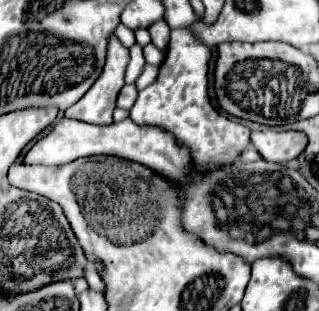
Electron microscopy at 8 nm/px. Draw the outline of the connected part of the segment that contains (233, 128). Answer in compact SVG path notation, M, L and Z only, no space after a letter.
M173 29L171 41L165 53L165 61L159 67L159 77L143 91L139 91L130 117L141 125L161 125L175 133L179 143L191 147L191 155L197 167L219 167L233 163L249 143L249 129L231 121L215 111L207 93L207 63L211 51L197 41L187 29Z

